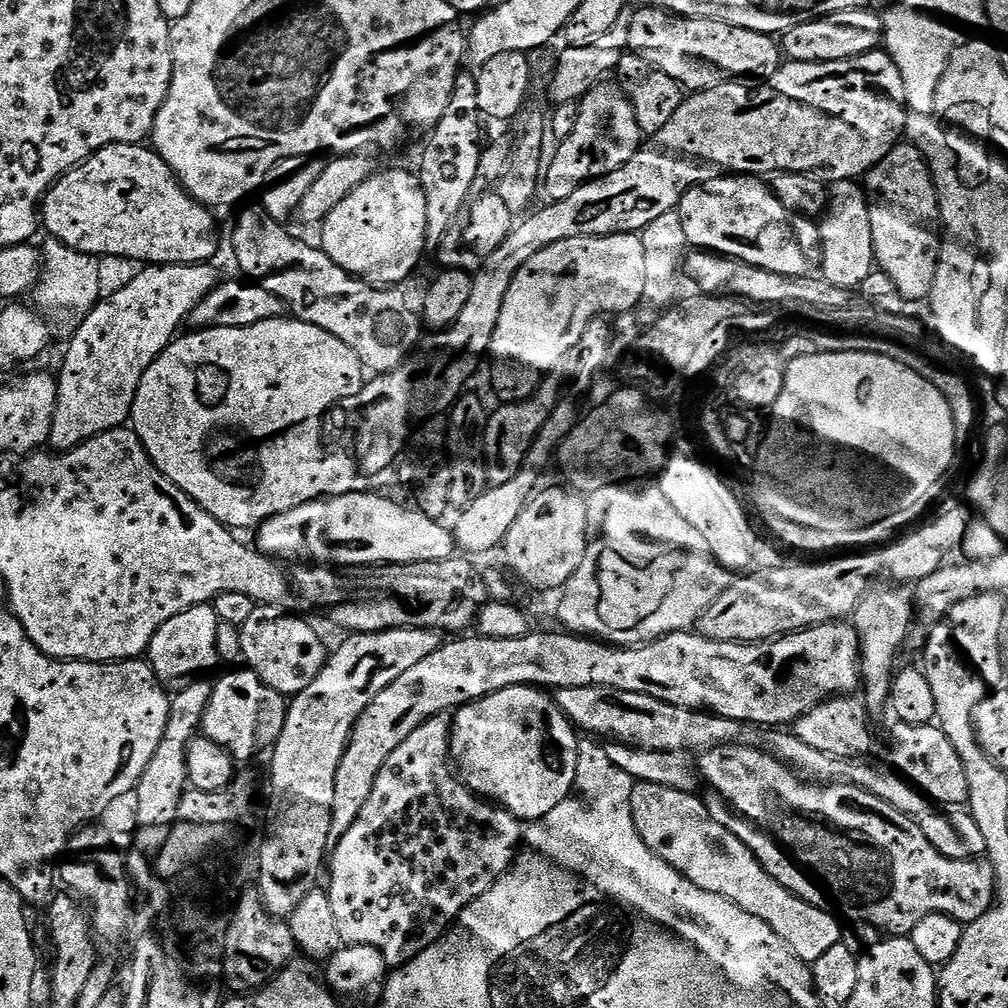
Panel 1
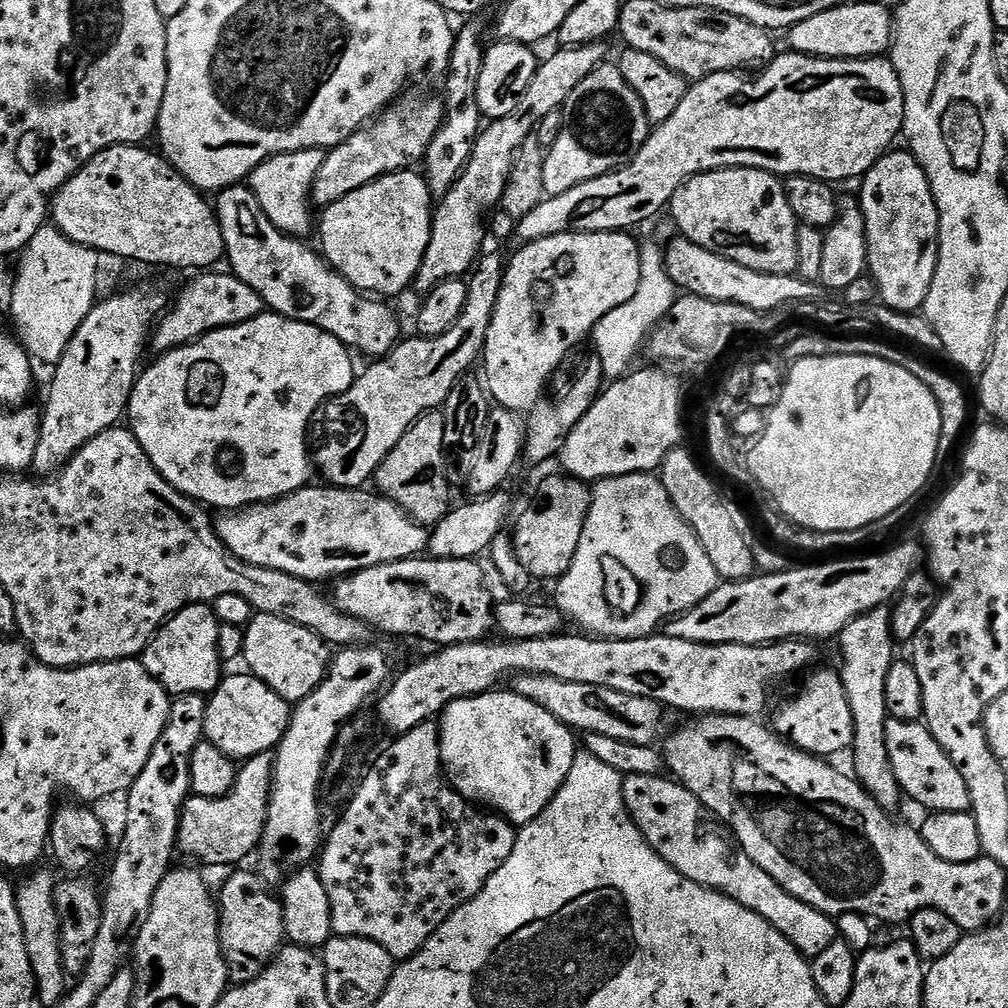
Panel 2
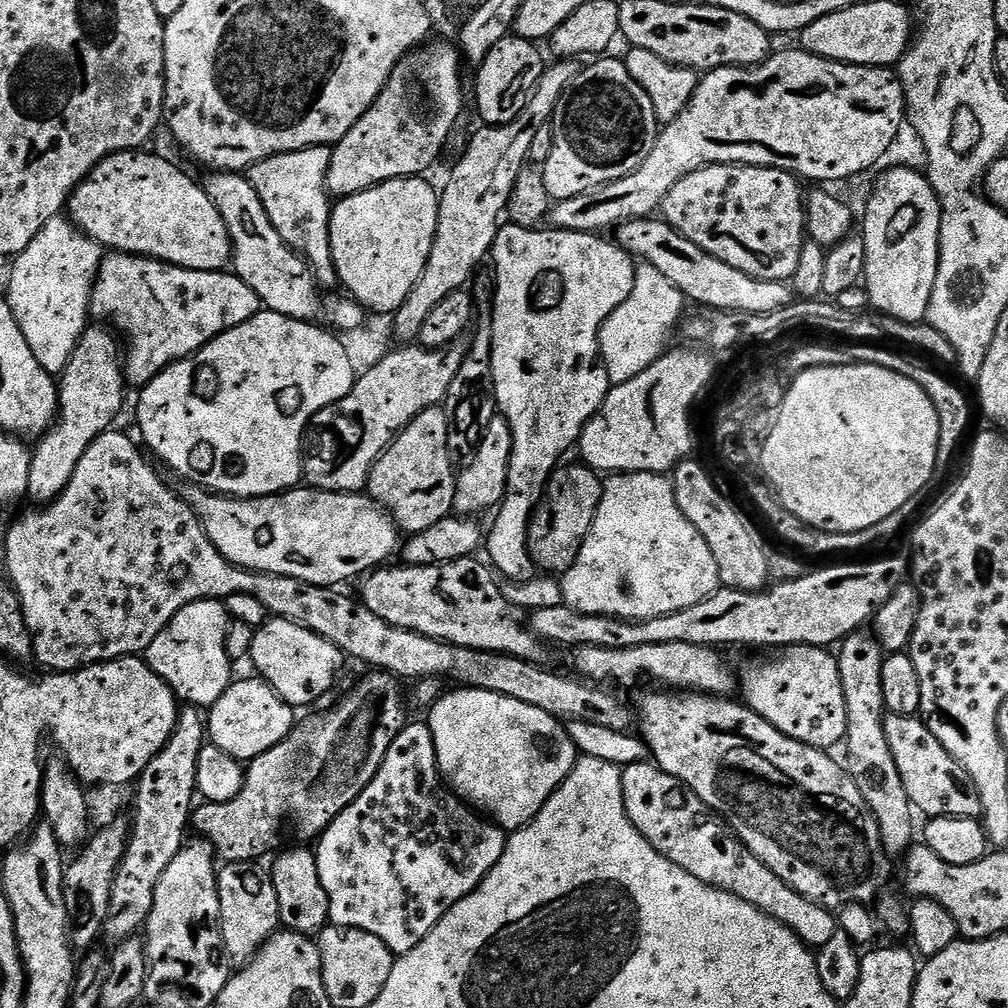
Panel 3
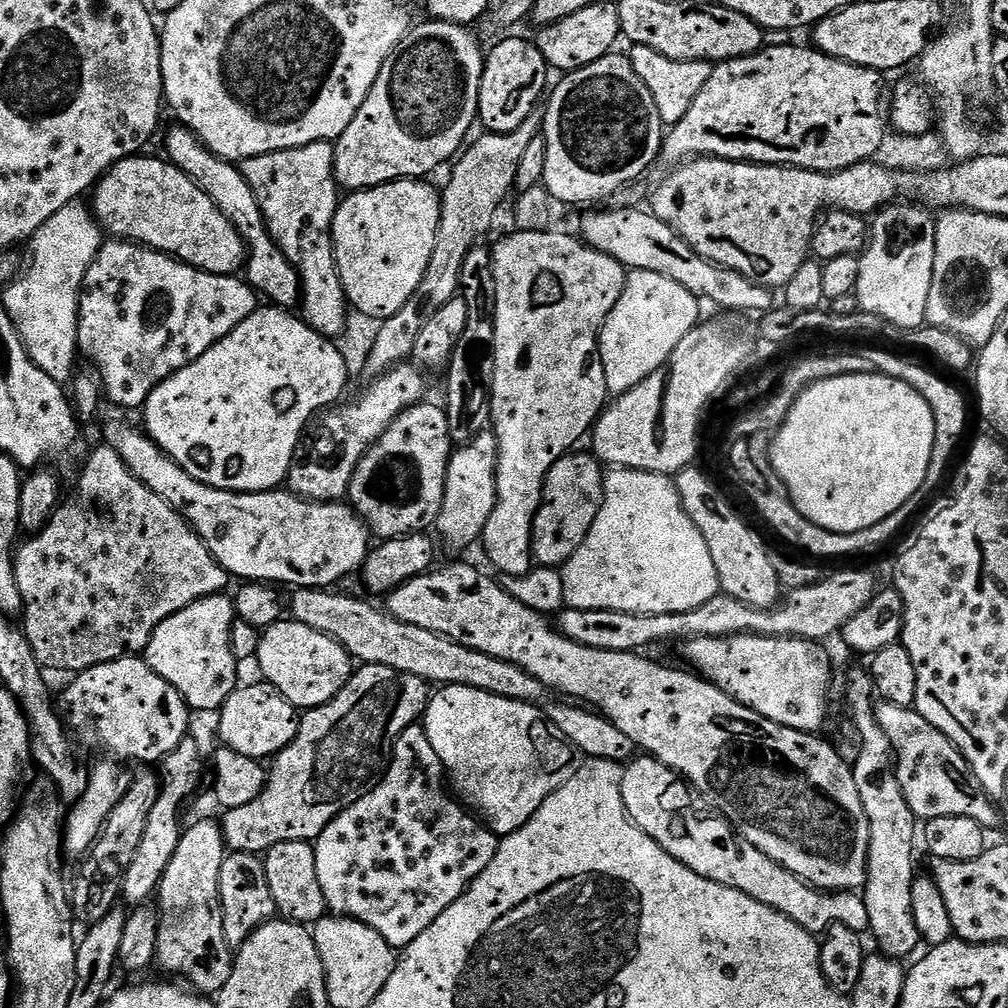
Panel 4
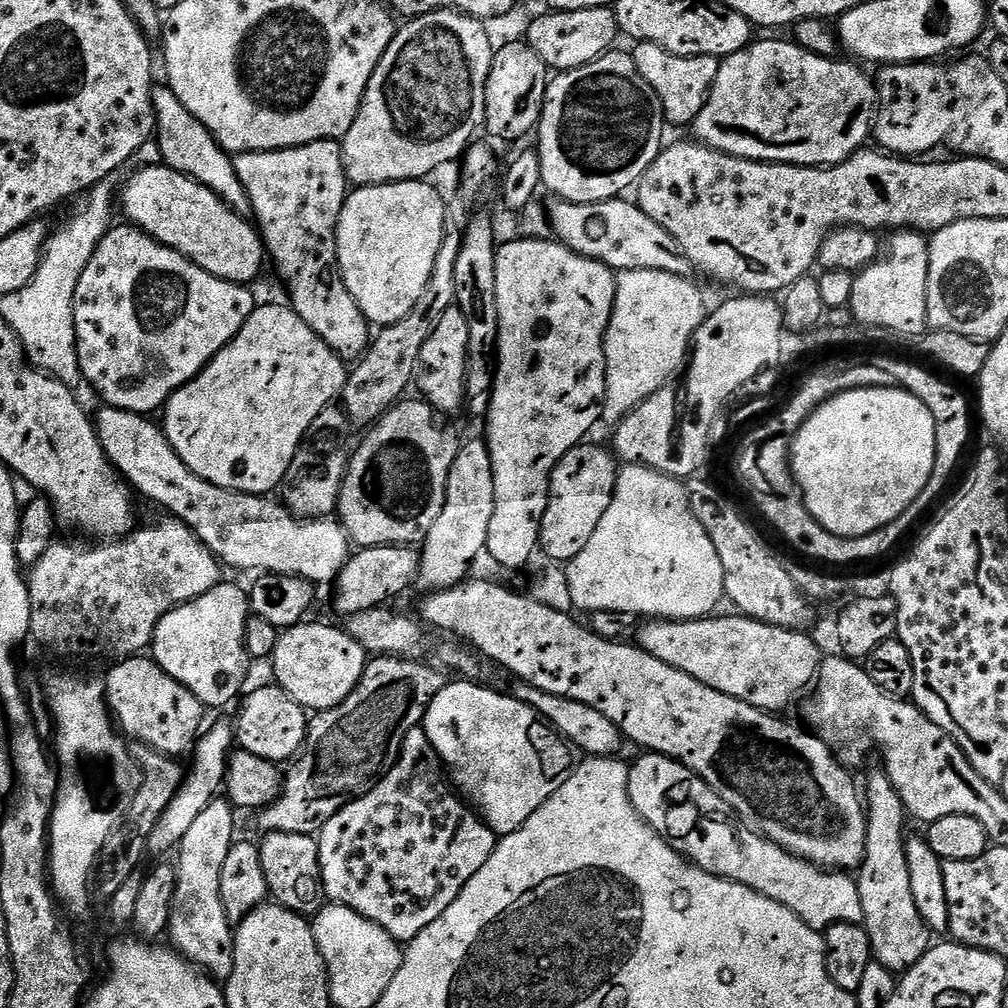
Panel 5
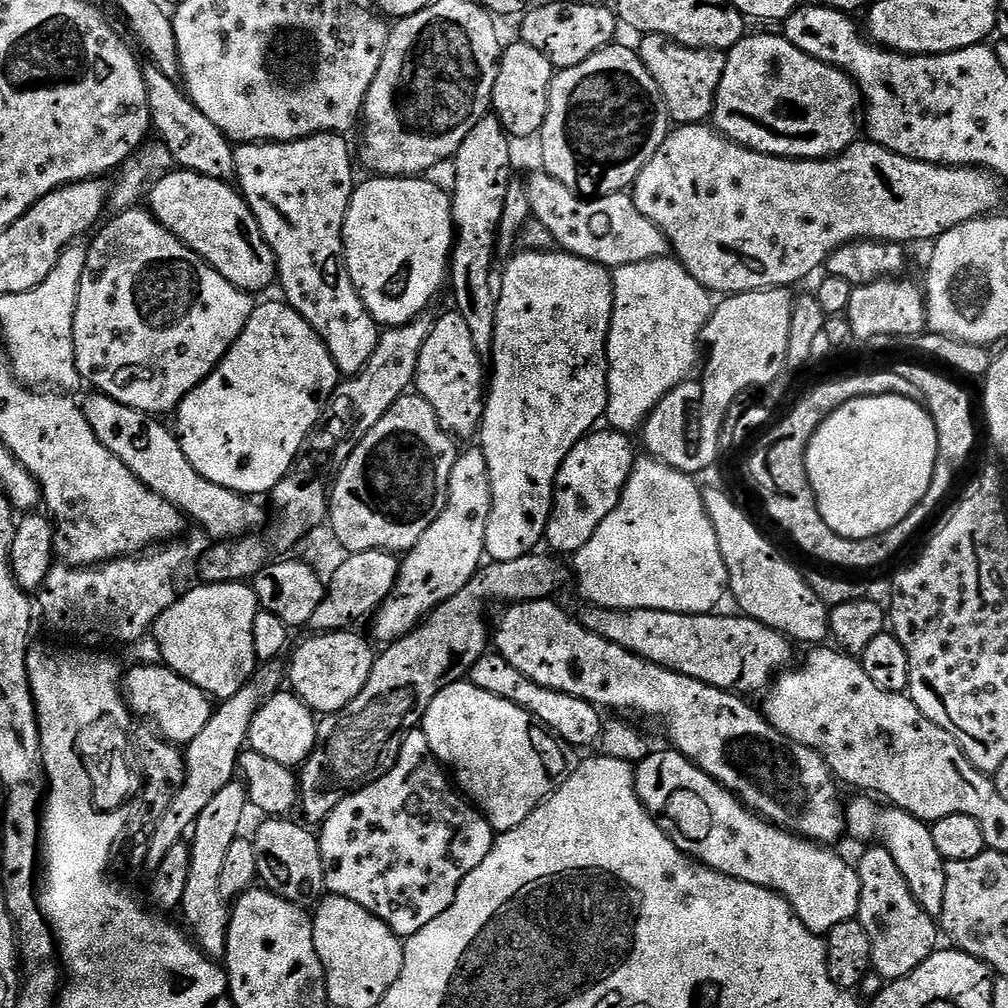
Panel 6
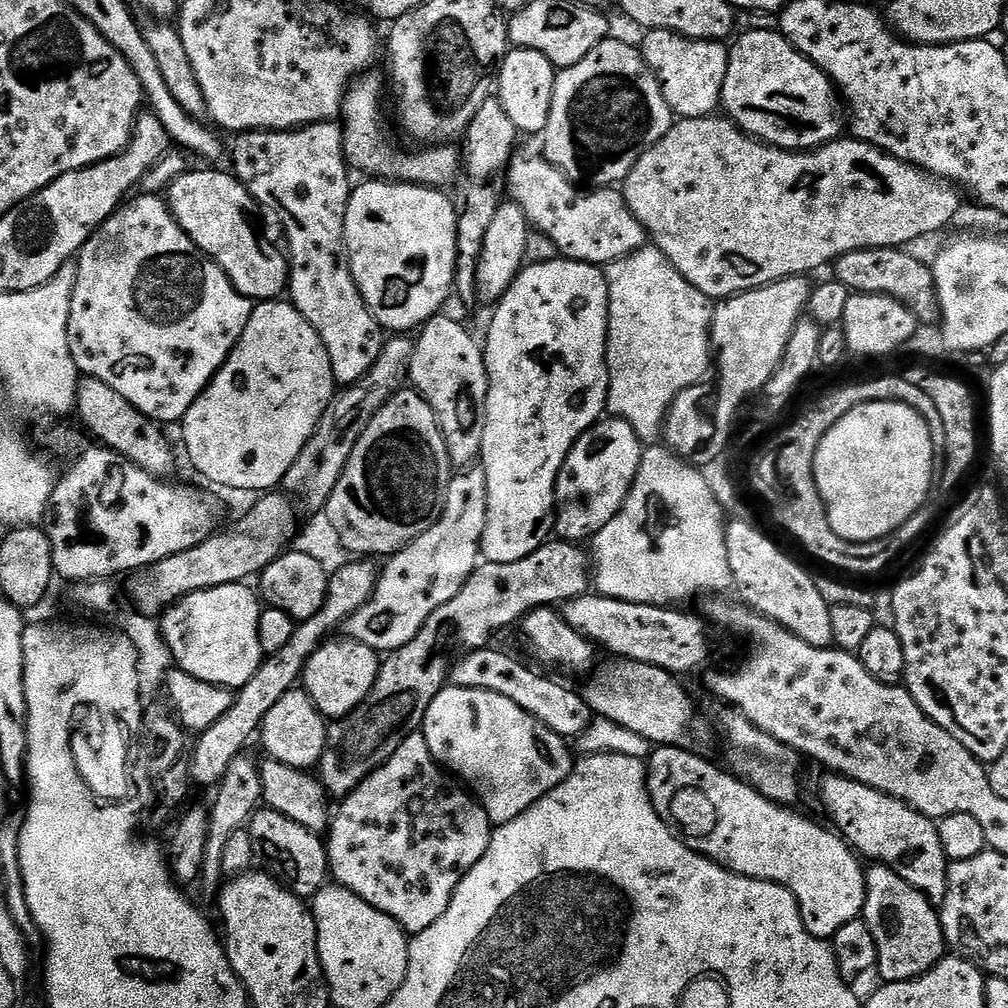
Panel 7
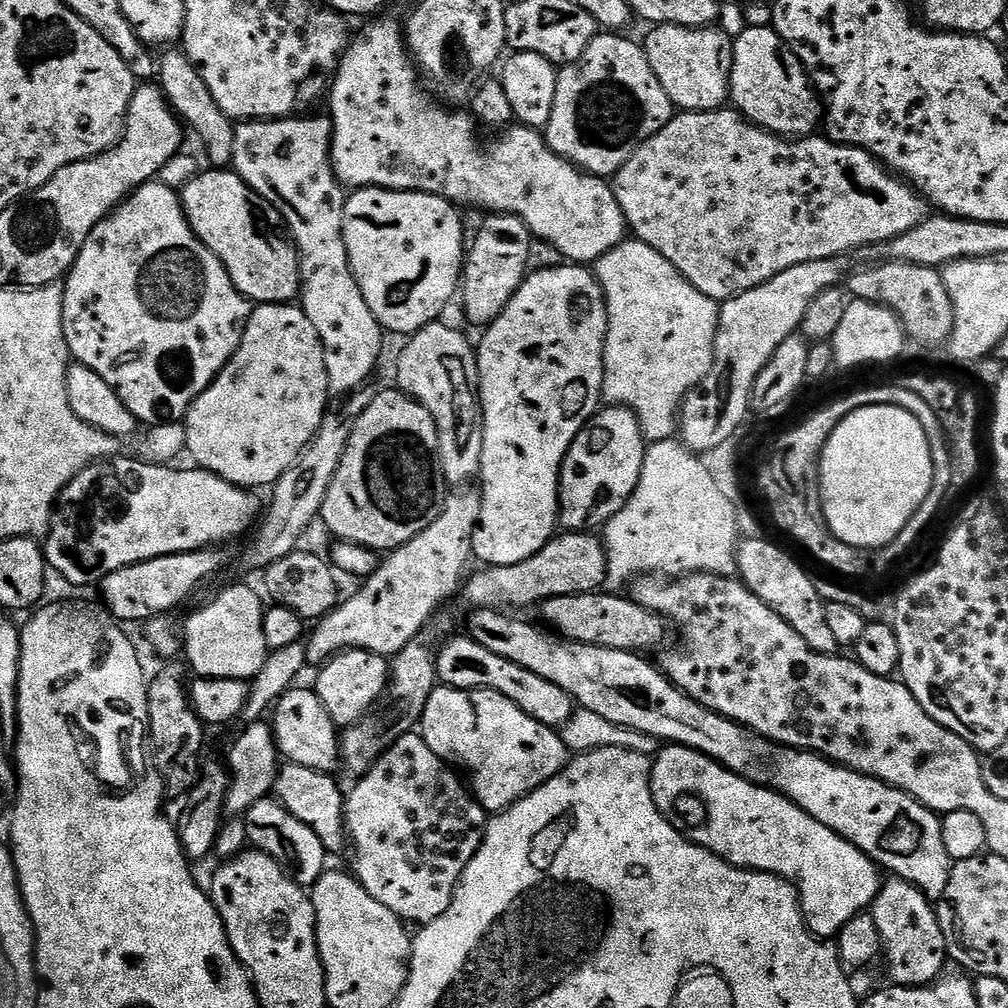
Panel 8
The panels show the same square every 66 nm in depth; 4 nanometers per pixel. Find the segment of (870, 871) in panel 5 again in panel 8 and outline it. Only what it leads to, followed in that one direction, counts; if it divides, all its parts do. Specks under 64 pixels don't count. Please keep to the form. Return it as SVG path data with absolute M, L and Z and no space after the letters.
M899 878L885 879L880 885L880 893L872 899L870 915L874 918L874 926L878 926L880 943L886 953L886 960L888 956L888 976L892 979L889 981L893 985L901 988L922 988L940 979L945 971L944 964L949 963L946 938L936 917L933 901L927 900L919 888Z

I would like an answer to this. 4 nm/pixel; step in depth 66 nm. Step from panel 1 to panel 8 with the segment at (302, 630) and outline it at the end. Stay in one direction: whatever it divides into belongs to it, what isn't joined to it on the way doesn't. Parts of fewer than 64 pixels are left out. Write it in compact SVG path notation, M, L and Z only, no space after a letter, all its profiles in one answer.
M342 652L338 656L333 656L317 672L320 673L316 676L314 691L318 694L322 706L326 706L330 718L341 729L349 728L351 724L359 724L361 718L384 695L384 690L390 683L389 661L373 652Z

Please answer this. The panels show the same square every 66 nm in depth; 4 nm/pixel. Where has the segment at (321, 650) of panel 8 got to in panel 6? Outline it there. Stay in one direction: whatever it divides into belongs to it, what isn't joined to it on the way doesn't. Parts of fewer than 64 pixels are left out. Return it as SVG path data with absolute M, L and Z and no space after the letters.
M472 446L465 452L463 449L456 457L454 470L450 470L447 506L442 510L442 514L438 514L430 530L426 530L426 534L422 534L422 538L418 538L416 545L400 560L400 573L394 590L371 617L372 632L378 639L391 642L400 639L401 636L407 636L428 613L433 612L439 604L445 604L447 600L454 598L458 590L462 590L462 586L466 586L470 578L474 578L474 574L480 571L486 560L484 543L491 509L492 487L490 486L490 470L486 466L486 454L478 446Z

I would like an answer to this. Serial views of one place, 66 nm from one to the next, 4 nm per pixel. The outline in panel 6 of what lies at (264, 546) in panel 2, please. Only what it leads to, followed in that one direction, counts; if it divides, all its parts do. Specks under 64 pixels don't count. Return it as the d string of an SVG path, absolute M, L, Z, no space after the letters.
M92 394L88 401L83 401L82 407L86 422L90 422L90 430L94 430L98 442L102 442L102 446L106 446L106 450L110 450L110 454L122 458L122 462L126 462L128 469L145 486L158 493L163 500L170 502L178 511L183 512L191 523L193 520L194 523L201 524L213 536L211 538L213 541L235 540L265 527L265 509L263 512L256 505L259 503L255 499L241 496L238 492L231 492L206 478L202 478L202 474L198 474L198 470L194 470L194 466L190 466L186 454L182 454L182 446L180 441L176 439L175 431L169 425L167 428L166 425L159 424L156 421L159 419L153 418L149 413L134 410L130 406L103 394Z

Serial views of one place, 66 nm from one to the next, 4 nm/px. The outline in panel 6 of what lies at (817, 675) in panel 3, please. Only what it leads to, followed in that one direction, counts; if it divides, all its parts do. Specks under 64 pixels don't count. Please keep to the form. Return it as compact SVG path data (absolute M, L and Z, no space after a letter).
M595 606L589 607L587 610L589 612L582 616L582 623L594 634L630 650L635 656L641 656L643 660L649 660L663 668L669 668L672 672L681 672L683 676L689 676L703 684L725 690L735 690L740 694L760 691L763 693L773 683L777 673L789 667L788 659L792 656L792 648L794 649L793 641L789 637L775 632L760 620L751 620L749 616L743 614L735 614L736 616L716 616L717 614L691 616L666 610L646 610L645 608L621 610Z

